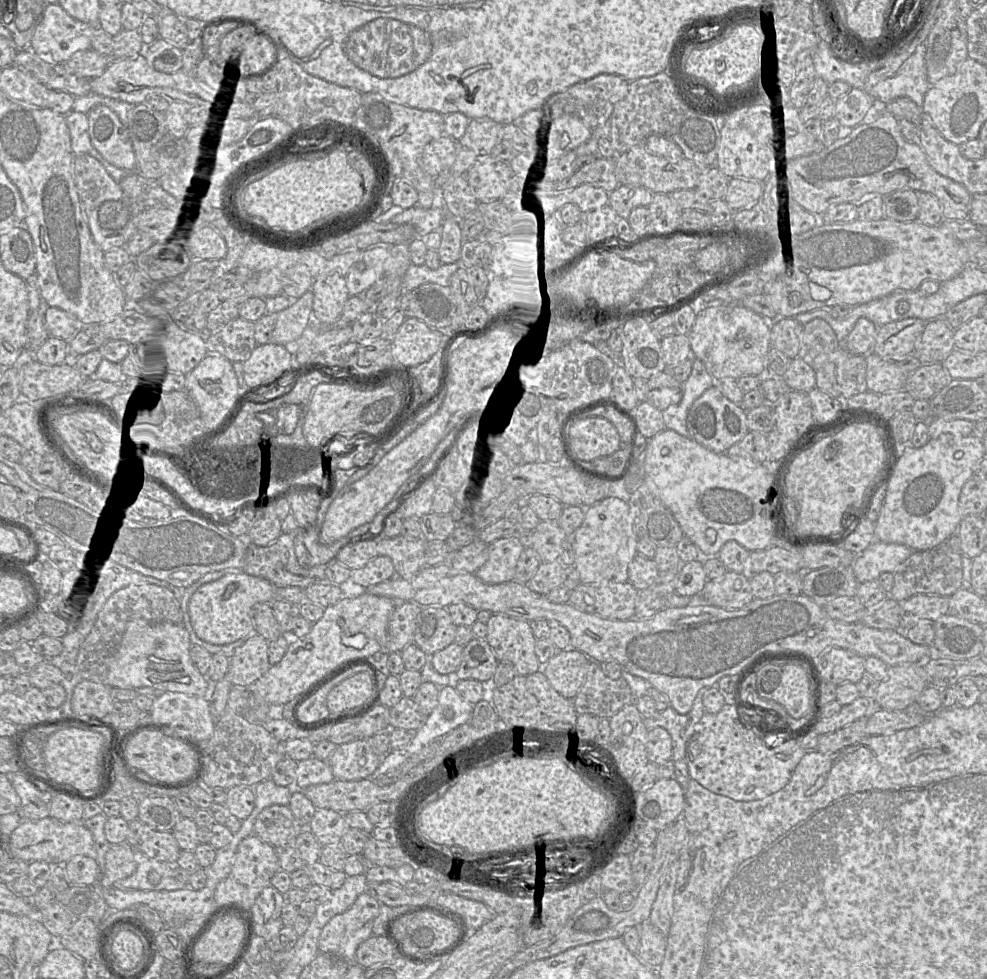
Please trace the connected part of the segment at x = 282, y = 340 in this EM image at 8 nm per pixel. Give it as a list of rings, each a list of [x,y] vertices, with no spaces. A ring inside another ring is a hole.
[[[311,291],[293,301],[287,309],[277,313],[271,342],[284,345],[298,339],[312,320],[314,296]]]

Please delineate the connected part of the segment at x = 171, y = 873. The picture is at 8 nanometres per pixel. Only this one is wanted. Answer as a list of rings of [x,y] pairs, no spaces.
[[[135,849],[133,856],[136,862],[136,870],[129,877],[116,881],[113,884],[113,887],[117,887],[119,889],[134,889],[141,891],[177,890],[184,887],[189,887],[182,885],[176,880],[175,867],[179,867],[177,862],[158,861],[156,859],[147,857],[145,854]]]

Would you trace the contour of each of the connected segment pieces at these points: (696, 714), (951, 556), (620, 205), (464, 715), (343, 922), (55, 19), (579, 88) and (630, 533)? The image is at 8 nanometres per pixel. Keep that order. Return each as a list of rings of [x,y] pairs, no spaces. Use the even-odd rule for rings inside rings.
[[[701,691],[694,700],[692,709],[687,714],[679,714],[669,707],[654,717],[644,719],[648,731],[654,728],[663,728],[671,736],[673,744],[672,761],[675,767],[674,779],[681,785],[684,793],[689,779],[692,780],[685,762],[686,744],[693,733],[695,724],[705,713]]]
[[[957,532],[931,549],[915,550],[893,572],[894,583],[889,596],[898,602],[916,594],[951,596],[962,587],[962,556]]]
[[[619,185],[609,193],[608,205],[620,219],[628,219],[631,211],[637,207],[648,207],[652,202],[654,193],[644,187]]]
[[[453,685],[441,687],[437,706],[416,731],[412,742],[404,749],[390,752],[373,775],[384,775],[397,768],[434,738],[465,723],[472,713],[473,705],[462,698]]]
[[[369,892],[360,894],[349,909],[332,917],[323,927],[318,939],[319,952],[337,955],[347,962],[354,963],[358,946],[372,936],[374,922],[380,913],[381,905]]]
[[[49,4],[32,36],[30,50],[54,62],[65,63],[77,52],[92,49],[95,25],[73,18],[59,4]]]
[[[600,74],[579,82],[545,100],[538,108],[540,122],[551,122],[563,116],[578,116],[591,129],[606,122],[613,112],[614,105],[628,93],[630,82],[620,76]]]
[[[607,497],[584,509],[584,519],[579,528],[568,536],[568,547],[575,555],[574,567],[582,584],[627,582],[628,567],[638,554],[638,536],[628,502]]]

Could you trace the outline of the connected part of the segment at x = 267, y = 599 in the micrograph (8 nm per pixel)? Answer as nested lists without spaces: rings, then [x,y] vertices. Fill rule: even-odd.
[[[240,571],[240,572],[229,572],[229,573],[230,574],[227,574],[218,580],[211,581],[211,582],[208,582],[208,583],[201,585],[191,595],[191,597],[188,601],[188,614],[189,614],[190,623],[192,625],[194,632],[203,641],[214,644],[214,645],[227,645],[227,644],[231,644],[233,642],[236,642],[240,639],[247,639],[251,634],[254,633],[253,607],[259,603],[272,603],[274,601],[284,601],[284,600],[277,600],[277,597],[276,597],[276,593],[279,591],[279,588],[283,588],[283,587],[276,587],[271,582],[269,582],[268,580],[265,580],[264,578],[254,576],[254,575],[249,575],[249,574],[246,574],[242,571]]]

